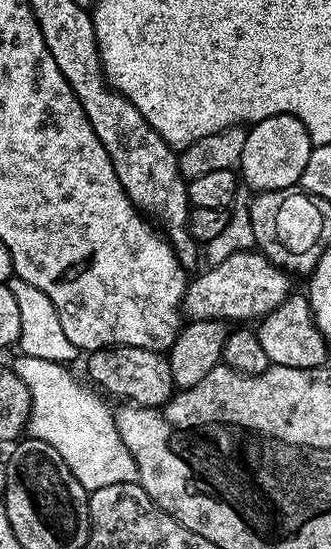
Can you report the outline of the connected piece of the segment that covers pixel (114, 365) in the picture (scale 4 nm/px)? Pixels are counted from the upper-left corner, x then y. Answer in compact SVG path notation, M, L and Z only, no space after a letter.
M111 346L103 350L92 351L88 355L89 374L106 390L106 395L114 394L126 403L134 406L162 406L164 402L169 401L175 393L175 387L172 380L171 364L164 353L138 346Z

